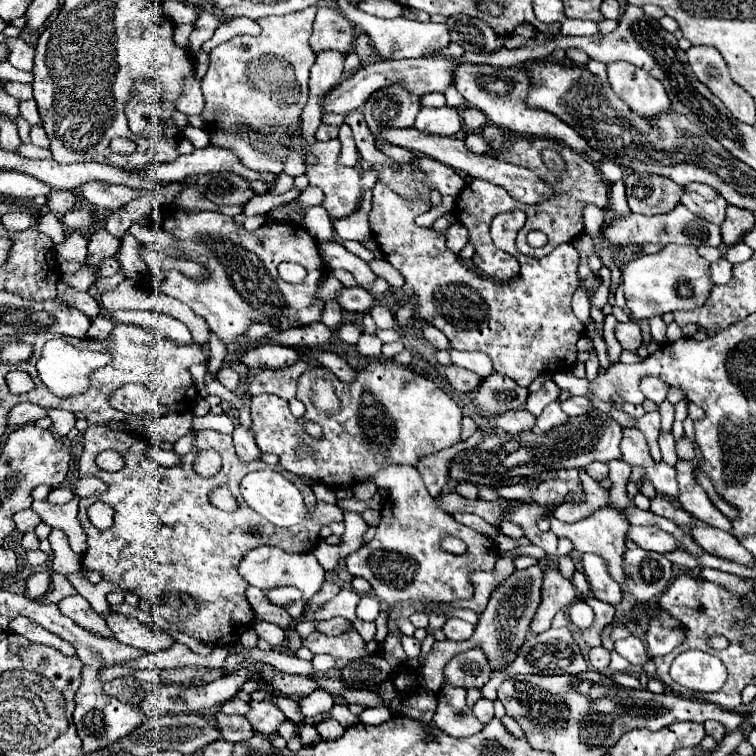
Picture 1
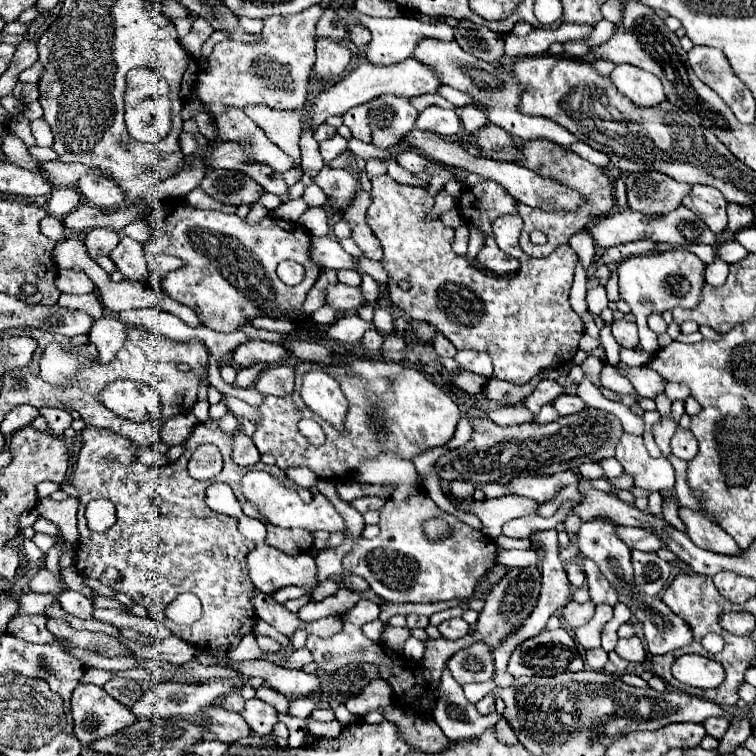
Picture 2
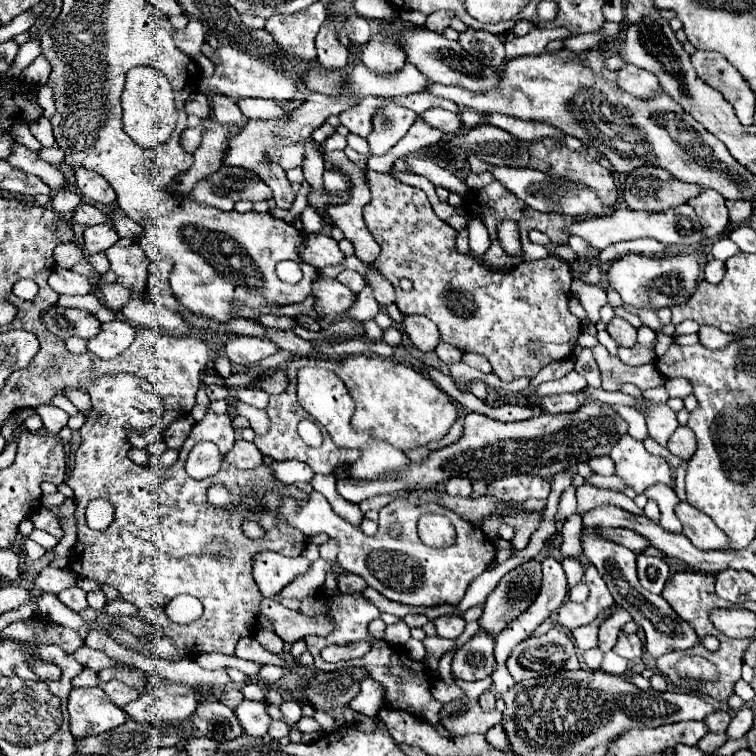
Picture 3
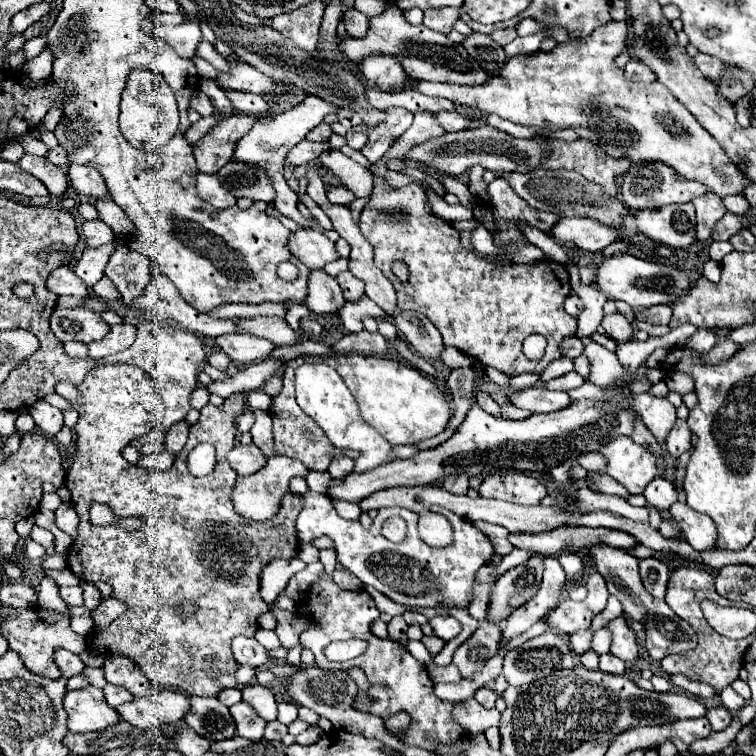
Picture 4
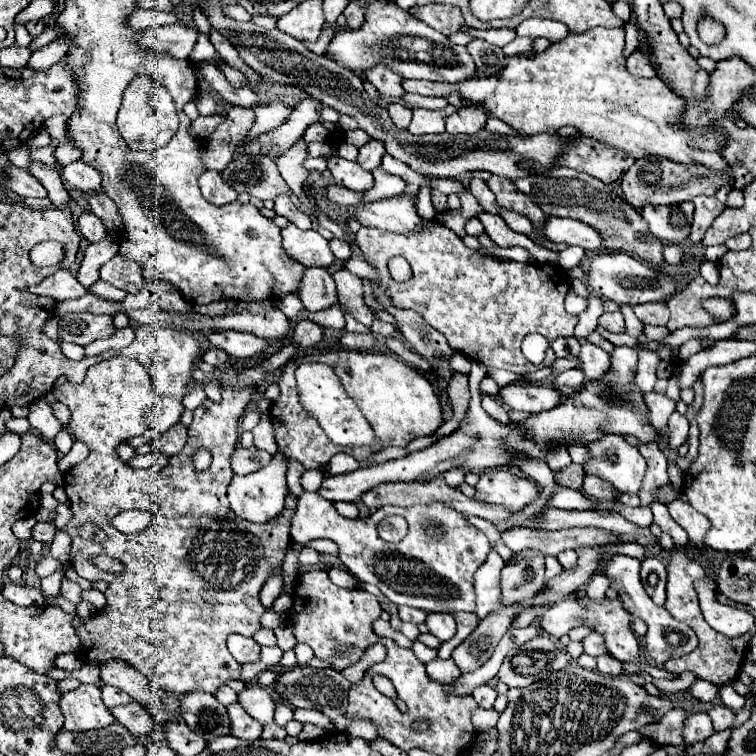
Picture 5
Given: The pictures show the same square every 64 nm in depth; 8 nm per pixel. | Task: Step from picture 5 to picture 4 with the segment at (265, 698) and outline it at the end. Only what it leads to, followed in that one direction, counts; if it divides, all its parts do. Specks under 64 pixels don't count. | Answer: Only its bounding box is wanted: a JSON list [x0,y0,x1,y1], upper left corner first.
[242,686,276,722]

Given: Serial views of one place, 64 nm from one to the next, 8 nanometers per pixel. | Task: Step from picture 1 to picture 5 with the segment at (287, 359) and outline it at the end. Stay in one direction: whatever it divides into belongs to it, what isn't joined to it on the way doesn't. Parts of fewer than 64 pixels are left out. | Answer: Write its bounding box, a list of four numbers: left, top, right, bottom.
[208,330,268,360]

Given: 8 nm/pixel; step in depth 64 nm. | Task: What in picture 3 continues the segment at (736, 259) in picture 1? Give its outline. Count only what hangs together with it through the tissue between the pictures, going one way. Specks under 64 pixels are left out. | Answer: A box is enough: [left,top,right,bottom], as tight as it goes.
[710,238,740,260]

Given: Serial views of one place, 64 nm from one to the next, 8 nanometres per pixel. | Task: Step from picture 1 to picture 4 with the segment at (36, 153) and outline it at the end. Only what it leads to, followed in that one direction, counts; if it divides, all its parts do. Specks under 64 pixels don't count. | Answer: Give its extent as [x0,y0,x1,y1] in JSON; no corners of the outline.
[48,146,68,168]

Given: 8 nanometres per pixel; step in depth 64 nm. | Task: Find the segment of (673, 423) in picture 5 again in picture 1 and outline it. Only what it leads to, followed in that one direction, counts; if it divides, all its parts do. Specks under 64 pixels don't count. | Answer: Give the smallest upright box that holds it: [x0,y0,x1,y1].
[676,436,694,460]

